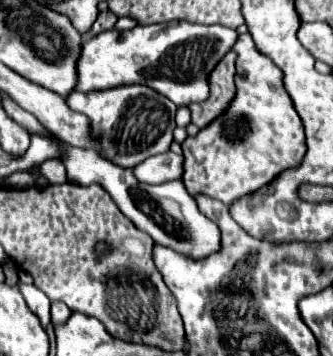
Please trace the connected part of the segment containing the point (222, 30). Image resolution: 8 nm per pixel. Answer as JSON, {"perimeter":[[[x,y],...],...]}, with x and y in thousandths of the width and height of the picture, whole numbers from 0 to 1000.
{"perimeter":[[[502,62],[495,73],[447,67],[405,73],[393,84],[315,84],[243,124],[231,169],[231,258],[279,258],[357,247],[381,236],[435,236],[465,258],[502,270],[532,298],[568,298],[568,287],[610,287],[628,270],[622,213],[628,197],[676,157],[712,90],[676,73],[616,73],[580,62]]]}

